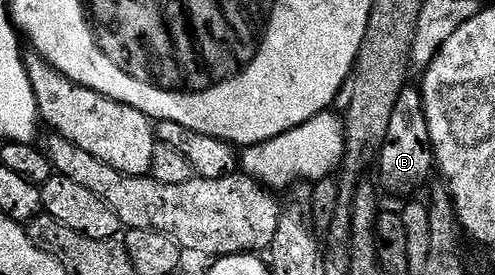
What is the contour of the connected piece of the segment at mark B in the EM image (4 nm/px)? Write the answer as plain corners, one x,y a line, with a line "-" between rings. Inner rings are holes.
405,86
402,94
398,94
398,102
394,102
394,114
390,114
390,126
388,127
388,137
382,142
380,151
378,153
378,161
380,160
380,184
379,187
389,192
392,196
408,196
404,198
412,198
416,191
431,178
432,172
434,176
434,157
432,154
432,143
430,142
430,126
426,126
426,114
424,113
424,97
419,87
412,88
413,86

